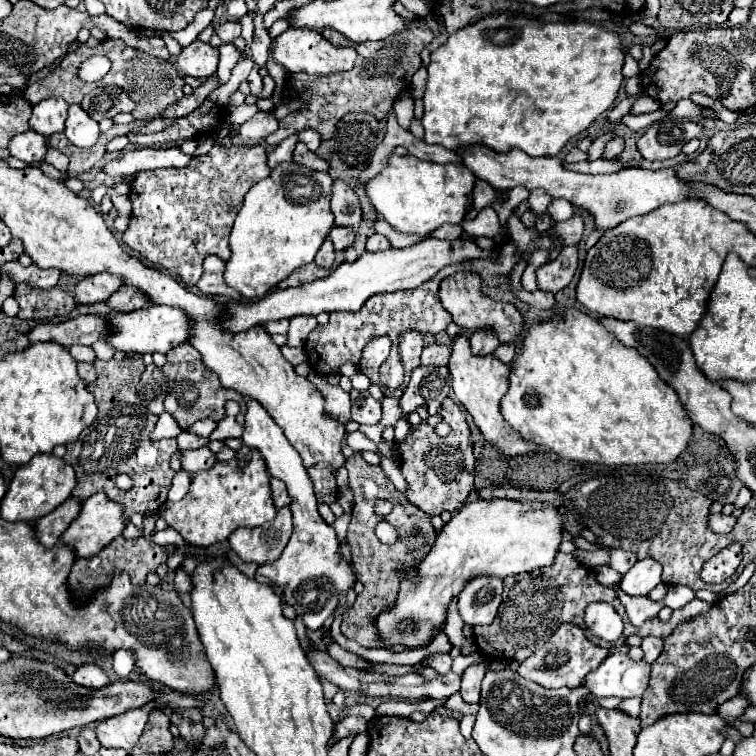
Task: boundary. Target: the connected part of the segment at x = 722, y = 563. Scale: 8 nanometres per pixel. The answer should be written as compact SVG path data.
M737 543L729 545L712 557L710 561L704 563L700 577L704 583L710 583L710 585L722 583L734 575L734 571L738 569L741 560L741 546Z

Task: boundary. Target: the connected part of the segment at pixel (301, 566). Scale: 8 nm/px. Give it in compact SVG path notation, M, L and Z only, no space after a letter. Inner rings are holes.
M246 399L246 403L248 403L248 413L246 413L242 441L244 445L256 447L262 453L266 469L272 477L278 477L286 483L288 495L292 499L290 509L294 515L294 531L282 555L274 563L260 565L256 573L280 585L288 605L296 609L296 613L304 619L308 629L316 631L334 613L338 605L338 595L354 585L354 571L340 555L340 545L334 529L326 525L318 515L312 481L306 473L306 467L302 465L300 455L294 451L294 447L290 447L282 429L274 423L274 419L264 411L260 403L254 403L252 399Z

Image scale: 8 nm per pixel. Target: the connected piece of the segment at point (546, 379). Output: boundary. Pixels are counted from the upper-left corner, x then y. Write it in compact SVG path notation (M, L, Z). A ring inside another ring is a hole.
M564 309L528 329L508 381L510 389L500 401L504 421L522 439L570 461L608 467L672 463L688 447L692 437L692 419L678 393L660 379L656 369L636 349L624 347L594 317L576 309Z

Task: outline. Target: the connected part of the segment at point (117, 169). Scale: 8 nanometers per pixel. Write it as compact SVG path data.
M140 147L124 155L118 155L116 159L108 161L102 169L112 177L120 177L120 175L134 175L138 171L160 169L160 167L186 167L188 163L190 163L190 155L182 153L180 147L170 147L170 149Z

